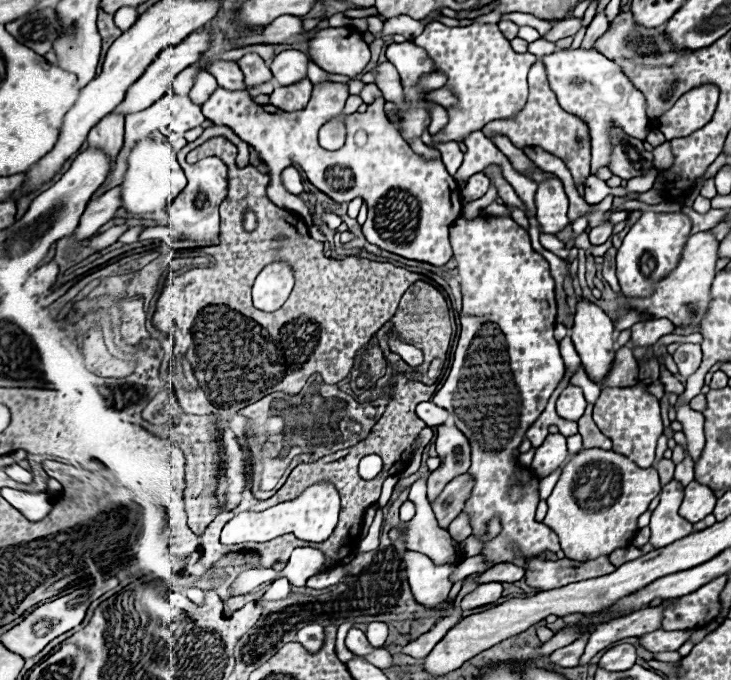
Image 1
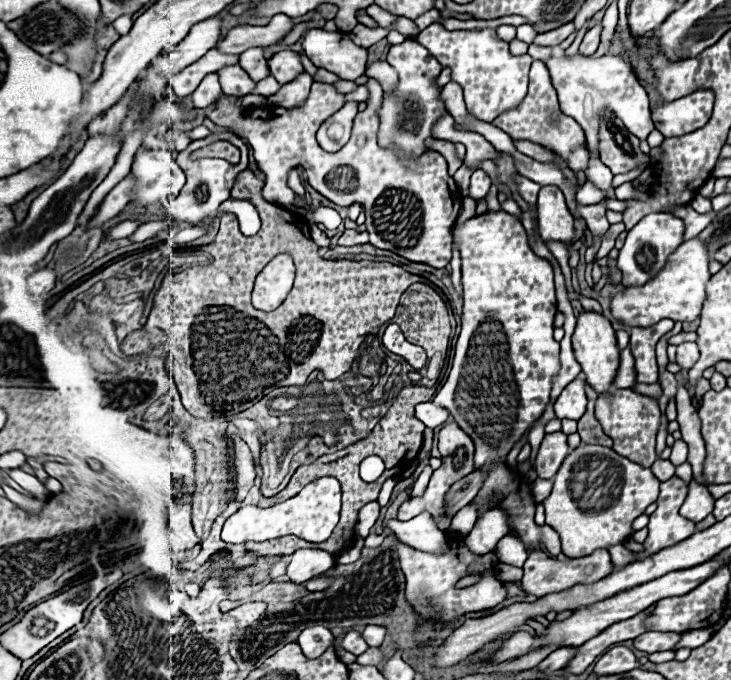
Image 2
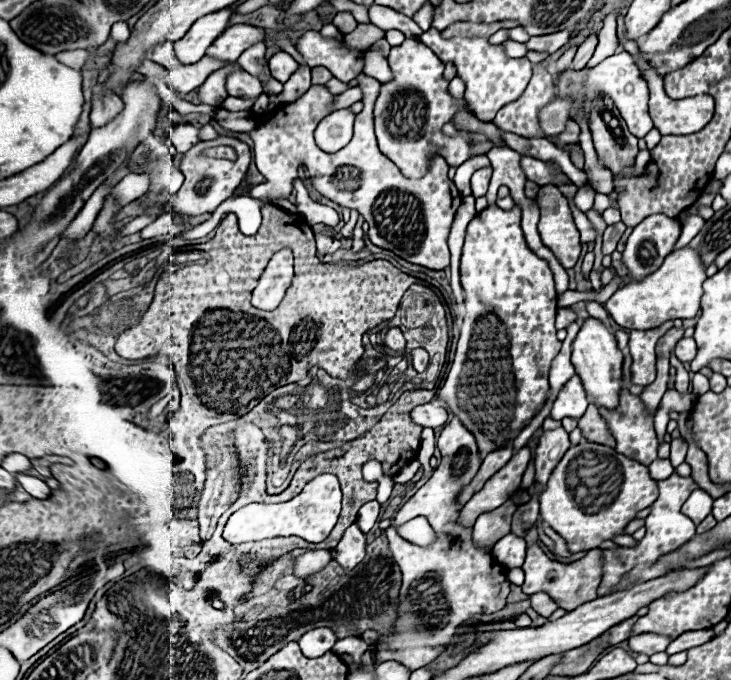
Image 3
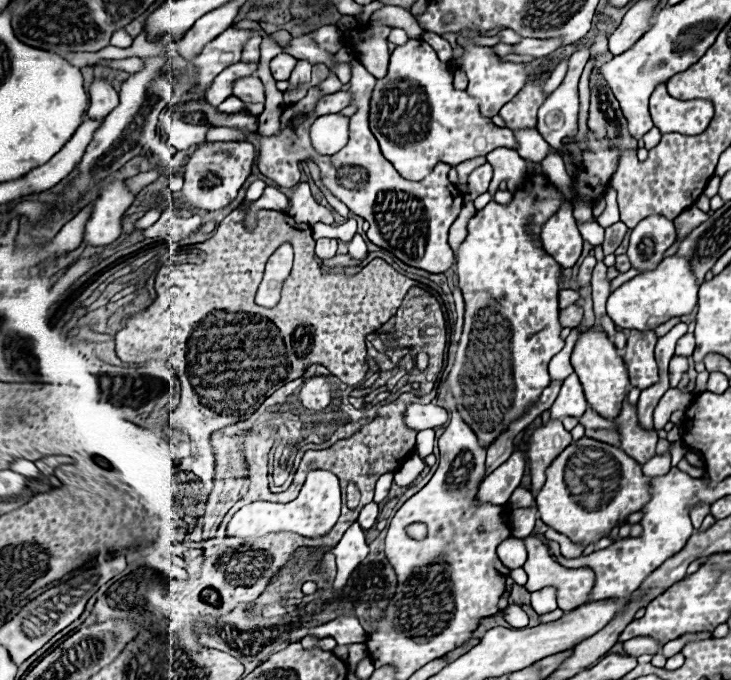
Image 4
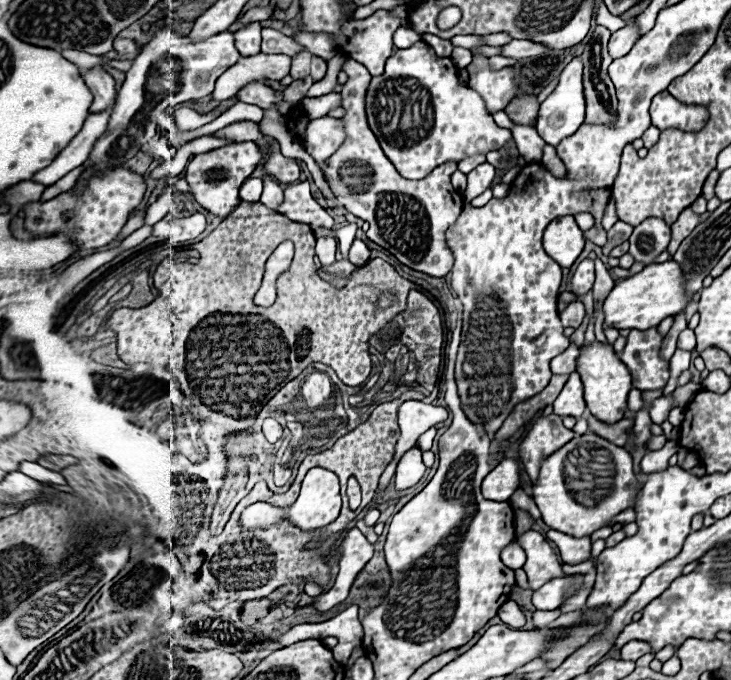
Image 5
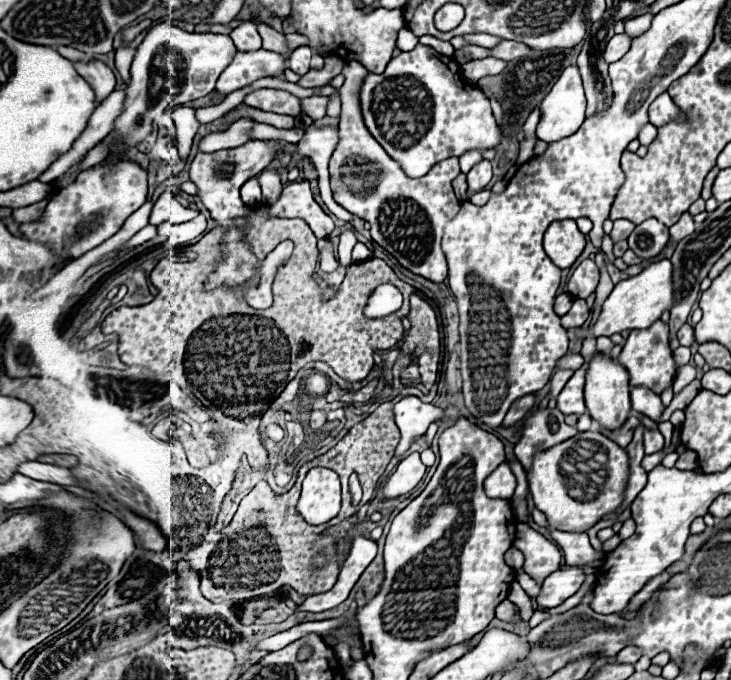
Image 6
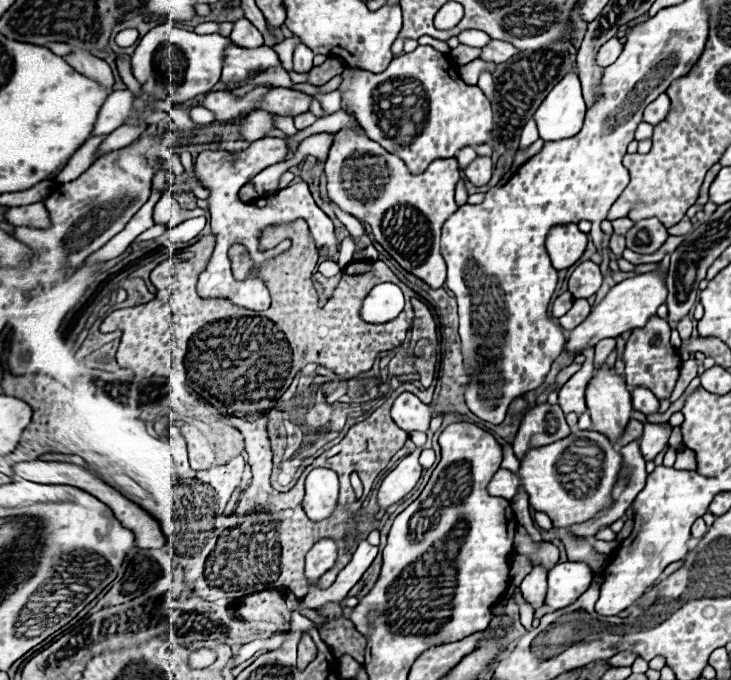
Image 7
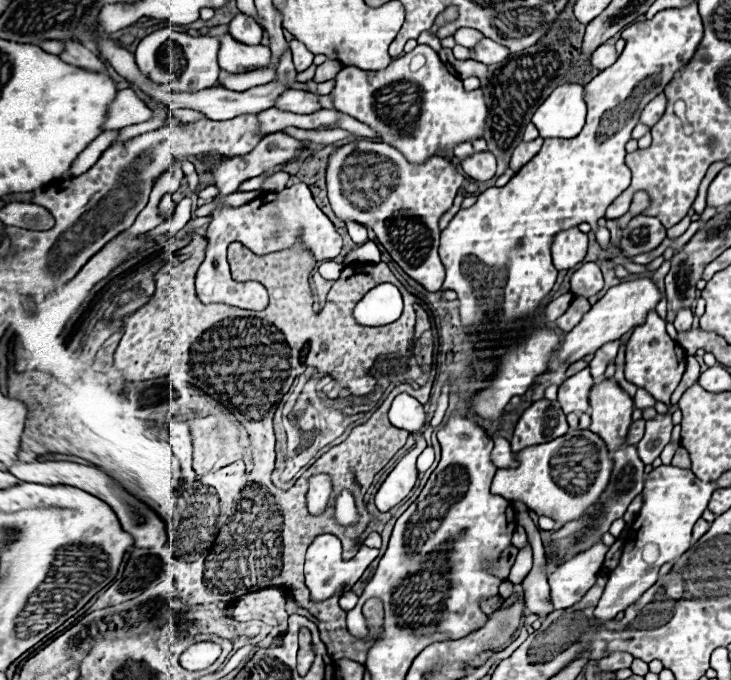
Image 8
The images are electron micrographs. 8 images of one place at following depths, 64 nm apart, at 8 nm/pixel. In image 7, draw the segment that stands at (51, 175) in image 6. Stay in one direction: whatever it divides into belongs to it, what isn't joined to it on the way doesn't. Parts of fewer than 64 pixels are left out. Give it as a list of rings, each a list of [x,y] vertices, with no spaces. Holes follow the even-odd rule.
[[[114,90],[106,104],[100,108],[98,120],[94,124],[92,136],[110,134],[116,128],[120,128],[130,116],[134,116],[134,96],[130,90]]]

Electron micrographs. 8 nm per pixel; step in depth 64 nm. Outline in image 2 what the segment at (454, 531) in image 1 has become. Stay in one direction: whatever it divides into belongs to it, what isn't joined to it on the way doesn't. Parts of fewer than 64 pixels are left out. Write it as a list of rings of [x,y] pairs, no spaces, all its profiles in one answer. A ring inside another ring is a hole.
[[[468,504],[466,508],[462,508],[454,518],[452,518],[452,530],[458,532],[470,532],[474,528],[474,522],[478,518],[478,504]]]

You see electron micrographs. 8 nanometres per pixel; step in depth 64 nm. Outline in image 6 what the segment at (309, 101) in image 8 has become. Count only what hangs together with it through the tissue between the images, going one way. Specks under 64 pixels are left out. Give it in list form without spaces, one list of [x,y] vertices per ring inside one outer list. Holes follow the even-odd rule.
[[[260,88],[256,92],[250,92],[244,98],[244,104],[264,112],[276,112],[288,116],[298,116],[302,112],[302,98],[292,96],[286,90],[274,90],[274,88]]]

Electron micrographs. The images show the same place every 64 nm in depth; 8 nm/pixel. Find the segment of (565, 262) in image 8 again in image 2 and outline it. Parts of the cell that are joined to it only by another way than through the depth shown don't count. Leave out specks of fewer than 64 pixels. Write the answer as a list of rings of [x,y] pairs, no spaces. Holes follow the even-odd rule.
[[[544,186],[538,194],[538,232],[544,242],[562,242],[568,250],[570,268],[578,265],[578,250],[574,248],[574,218],[566,206],[558,186]]]

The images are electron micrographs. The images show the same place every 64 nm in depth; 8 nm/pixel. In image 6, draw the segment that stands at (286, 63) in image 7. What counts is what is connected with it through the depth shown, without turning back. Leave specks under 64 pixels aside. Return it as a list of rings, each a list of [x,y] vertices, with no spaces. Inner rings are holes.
[[[288,34],[288,36],[286,36],[286,42],[288,42],[288,52],[284,54],[284,56],[286,56],[286,60],[290,58],[292,50],[295,50],[296,48],[303,45],[309,46],[309,40],[306,40],[304,36],[298,36],[298,34]]]

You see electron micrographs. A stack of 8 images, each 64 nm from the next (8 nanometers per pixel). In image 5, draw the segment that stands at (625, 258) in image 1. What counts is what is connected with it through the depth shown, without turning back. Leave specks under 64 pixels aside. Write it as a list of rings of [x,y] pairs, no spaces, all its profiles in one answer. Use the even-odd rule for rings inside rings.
[[[650,218],[638,224],[630,236],[630,254],[636,262],[652,264],[654,258],[666,250],[670,242],[670,226],[660,218]]]

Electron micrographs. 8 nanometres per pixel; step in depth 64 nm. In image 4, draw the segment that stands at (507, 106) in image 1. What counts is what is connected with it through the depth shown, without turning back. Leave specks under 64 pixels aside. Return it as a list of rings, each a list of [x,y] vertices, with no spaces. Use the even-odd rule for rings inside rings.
[[[424,32],[424,34],[422,34],[422,40],[424,40],[424,42],[428,42],[428,44],[436,50],[436,54],[438,54],[438,58],[440,58],[440,60],[448,62],[448,60],[452,58],[452,46],[450,46],[450,42],[448,42],[448,40],[440,38],[440,36],[438,36],[438,34],[434,34],[434,32]],[[464,46],[464,56],[462,56],[462,70],[466,72],[470,84],[466,88],[466,92],[470,96],[474,96],[480,104],[480,110],[482,110],[482,116],[496,116],[502,106],[506,102],[510,102],[526,84],[526,70],[524,70],[524,64],[514,64],[514,62],[498,62],[498,56],[490,52],[490,48],[486,46]]]

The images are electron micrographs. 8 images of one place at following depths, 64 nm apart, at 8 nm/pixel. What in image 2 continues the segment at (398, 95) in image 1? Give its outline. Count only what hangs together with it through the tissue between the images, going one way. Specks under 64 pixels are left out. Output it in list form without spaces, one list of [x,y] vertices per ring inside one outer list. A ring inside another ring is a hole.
[[[372,62],[372,64],[368,64],[366,76],[376,78],[386,92],[392,90],[396,86],[396,82],[398,82],[398,74],[394,72],[394,68],[388,62]]]

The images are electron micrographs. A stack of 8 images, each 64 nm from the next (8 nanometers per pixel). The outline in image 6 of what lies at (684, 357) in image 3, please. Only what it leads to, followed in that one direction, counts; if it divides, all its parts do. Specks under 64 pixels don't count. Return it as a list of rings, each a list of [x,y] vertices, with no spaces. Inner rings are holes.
[[[688,322],[682,324],[682,328],[678,330],[678,340],[682,346],[688,346],[688,348],[694,344],[694,328]]]

